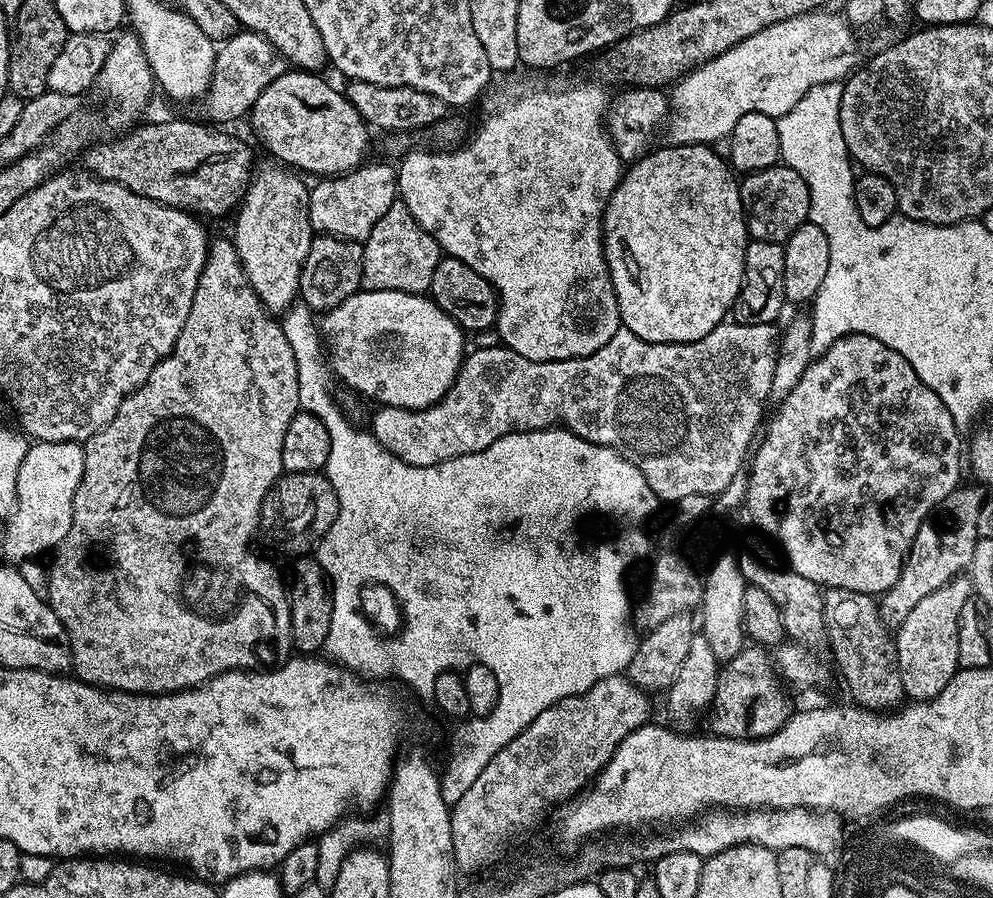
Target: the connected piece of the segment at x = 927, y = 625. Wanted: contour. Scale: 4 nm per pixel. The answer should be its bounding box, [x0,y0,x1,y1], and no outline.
[895,574,974,701]

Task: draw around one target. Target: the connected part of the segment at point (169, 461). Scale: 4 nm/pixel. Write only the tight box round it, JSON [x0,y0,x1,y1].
[46,238,301,696]

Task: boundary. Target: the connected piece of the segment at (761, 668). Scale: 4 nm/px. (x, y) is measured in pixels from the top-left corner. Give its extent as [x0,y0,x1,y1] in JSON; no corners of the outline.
[710,647,790,740]

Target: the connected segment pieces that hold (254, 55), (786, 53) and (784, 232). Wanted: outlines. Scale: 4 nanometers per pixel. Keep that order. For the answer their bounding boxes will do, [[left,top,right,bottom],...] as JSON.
[[206,31,286,121],[670,11,861,146],[739,164,809,243]]

